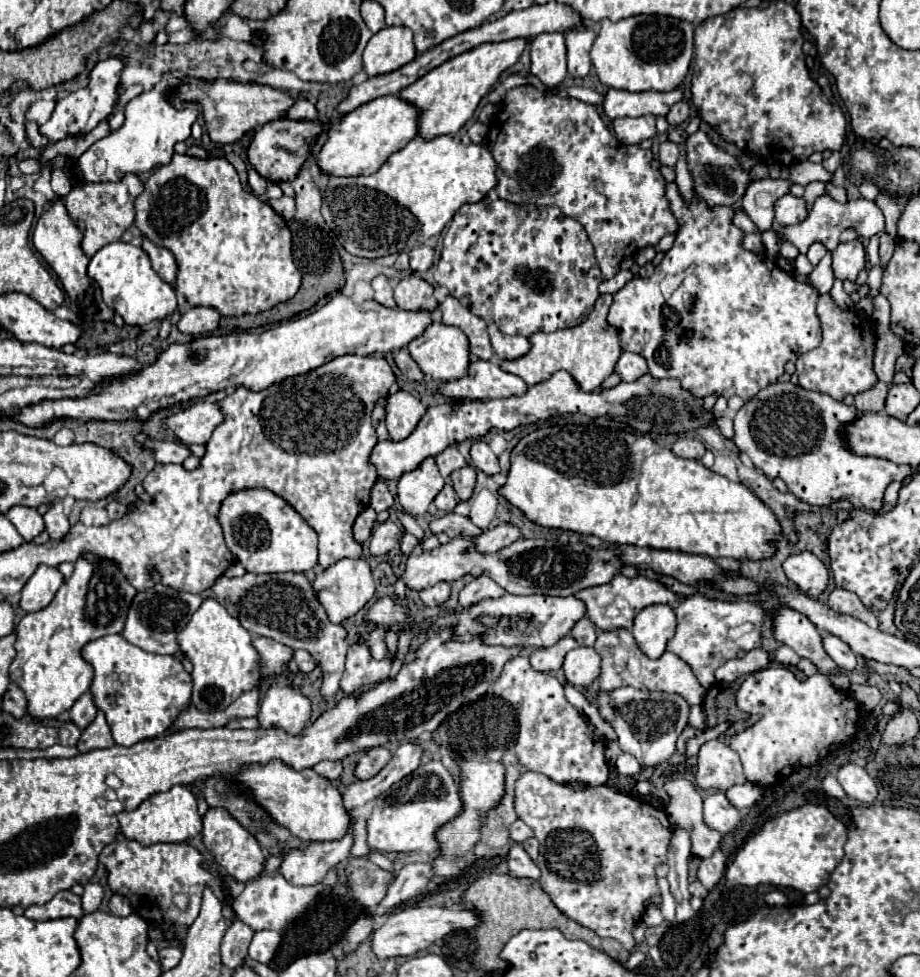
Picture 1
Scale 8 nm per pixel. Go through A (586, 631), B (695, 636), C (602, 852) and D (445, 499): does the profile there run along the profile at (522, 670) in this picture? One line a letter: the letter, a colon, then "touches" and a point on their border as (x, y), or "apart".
A: apart
B: apart
C: touches (549, 777)
D: apart

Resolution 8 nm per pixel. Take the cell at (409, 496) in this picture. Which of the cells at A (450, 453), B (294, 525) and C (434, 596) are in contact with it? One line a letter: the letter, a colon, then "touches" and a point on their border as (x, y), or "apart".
A: touches (438, 469)
B: apart
C: apart

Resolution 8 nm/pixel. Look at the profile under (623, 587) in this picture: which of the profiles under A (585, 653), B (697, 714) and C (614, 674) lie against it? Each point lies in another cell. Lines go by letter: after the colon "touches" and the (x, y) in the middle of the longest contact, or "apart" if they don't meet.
A: apart
B: apart
C: touches (615, 629)

